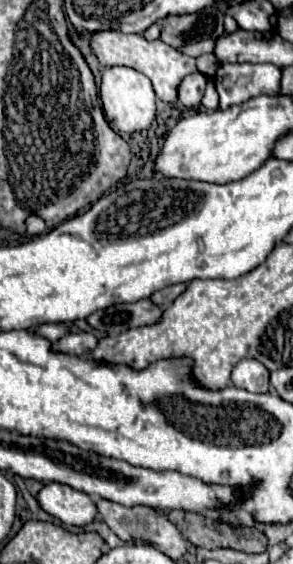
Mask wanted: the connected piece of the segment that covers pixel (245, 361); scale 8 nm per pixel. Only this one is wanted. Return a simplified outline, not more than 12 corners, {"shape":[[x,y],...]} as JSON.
{"shape":[[242,358],[232,382],[248,392],[268,392],[270,372],[256,358]]}

